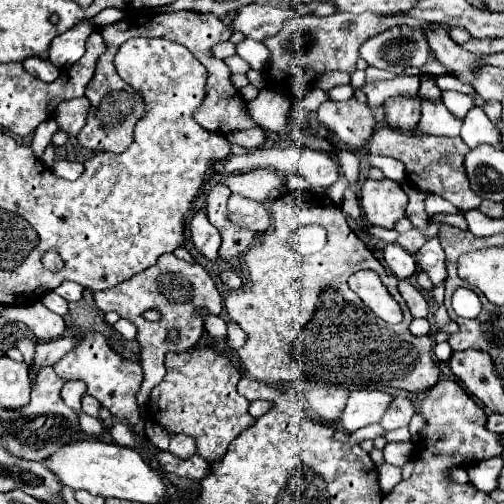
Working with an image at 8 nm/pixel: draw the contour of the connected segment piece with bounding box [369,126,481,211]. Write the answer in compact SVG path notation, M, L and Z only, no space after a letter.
M388 126L379 127L369 141L369 153L399 159L407 169L409 183L413 183L423 193L441 195L461 211L477 209L477 203L481 203L481 197L471 191L467 175L463 171L463 157L467 151L469 147L459 136L416 136L411 132L400 132Z

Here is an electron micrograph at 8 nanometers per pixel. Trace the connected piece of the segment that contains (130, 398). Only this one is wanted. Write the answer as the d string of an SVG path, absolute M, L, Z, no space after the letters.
M87 333L81 335L81 343L77 349L73 349L71 353L67 353L61 361L57 361L53 365L53 369L63 377L63 379L81 379L87 383L87 393L93 395L95 399L99 399L99 403L103 407L107 407L113 417L127 421L129 425L133 425L133 429L143 435L143 419L139 413L139 407L135 403L135 393L137 387L141 385L143 379L143 371L139 363L133 361L125 361L123 357L119 357L105 341L105 337L101 333Z

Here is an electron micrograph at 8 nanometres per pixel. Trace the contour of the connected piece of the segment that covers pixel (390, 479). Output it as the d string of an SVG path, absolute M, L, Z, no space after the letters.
M387 463L377 467L379 489L381 489L381 495L385 497L399 481L401 481L401 469L399 467L393 467Z

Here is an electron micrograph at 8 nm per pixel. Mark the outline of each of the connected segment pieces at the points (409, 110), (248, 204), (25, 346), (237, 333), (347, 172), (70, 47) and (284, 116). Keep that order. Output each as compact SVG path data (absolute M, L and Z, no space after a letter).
M391 97L385 101L387 125L401 131L413 131L421 117L421 99L419 97Z
M233 193L229 197L229 217L239 225L239 227L247 227L253 229L255 233L265 233L271 225L271 215L265 207L265 203L255 201L255 199L247 199L243 195Z
M26 337L19 338L15 343L15 347L22 351L24 362L27 365L30 364L35 355L35 346L36 343L33 341L33 339Z
M229 323L227 325L229 327L229 333L227 333L227 345L231 347L231 349L241 349L243 345L245 345L245 333L237 327L237 323Z
M337 151L337 161L349 183L359 183L359 157L351 151Z
M81 19L75 27L61 33L57 39L53 39L49 47L49 61L59 69L71 67L75 61L79 61L85 55L87 37L93 31L95 25L89 19Z
M265 87L257 99L247 103L249 113L253 115L253 121L259 123L261 129L275 131L279 135L291 133L291 121L289 121L289 111L291 103L285 99L285 95L273 87Z

